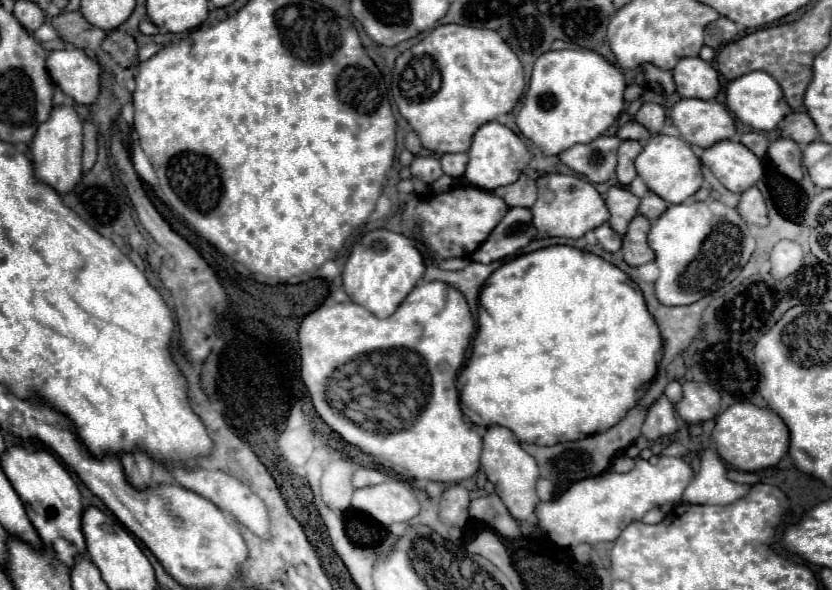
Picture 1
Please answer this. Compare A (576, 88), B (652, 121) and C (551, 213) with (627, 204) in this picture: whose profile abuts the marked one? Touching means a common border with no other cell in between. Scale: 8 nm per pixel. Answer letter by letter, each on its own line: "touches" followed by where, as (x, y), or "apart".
A: apart
B: apart
C: touches (606, 207)

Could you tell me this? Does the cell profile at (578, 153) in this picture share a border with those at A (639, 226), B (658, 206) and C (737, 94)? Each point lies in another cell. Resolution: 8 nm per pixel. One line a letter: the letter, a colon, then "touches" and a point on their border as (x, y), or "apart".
A: apart
B: apart
C: apart

